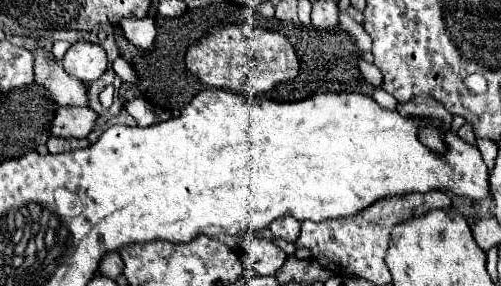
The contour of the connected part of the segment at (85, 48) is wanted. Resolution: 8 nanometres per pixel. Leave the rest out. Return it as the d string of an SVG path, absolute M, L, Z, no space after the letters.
M78 40L64 54L62 66L68 74L90 84L92 80L100 78L106 72L108 58L106 58L106 52L102 46L86 42L86 40Z

